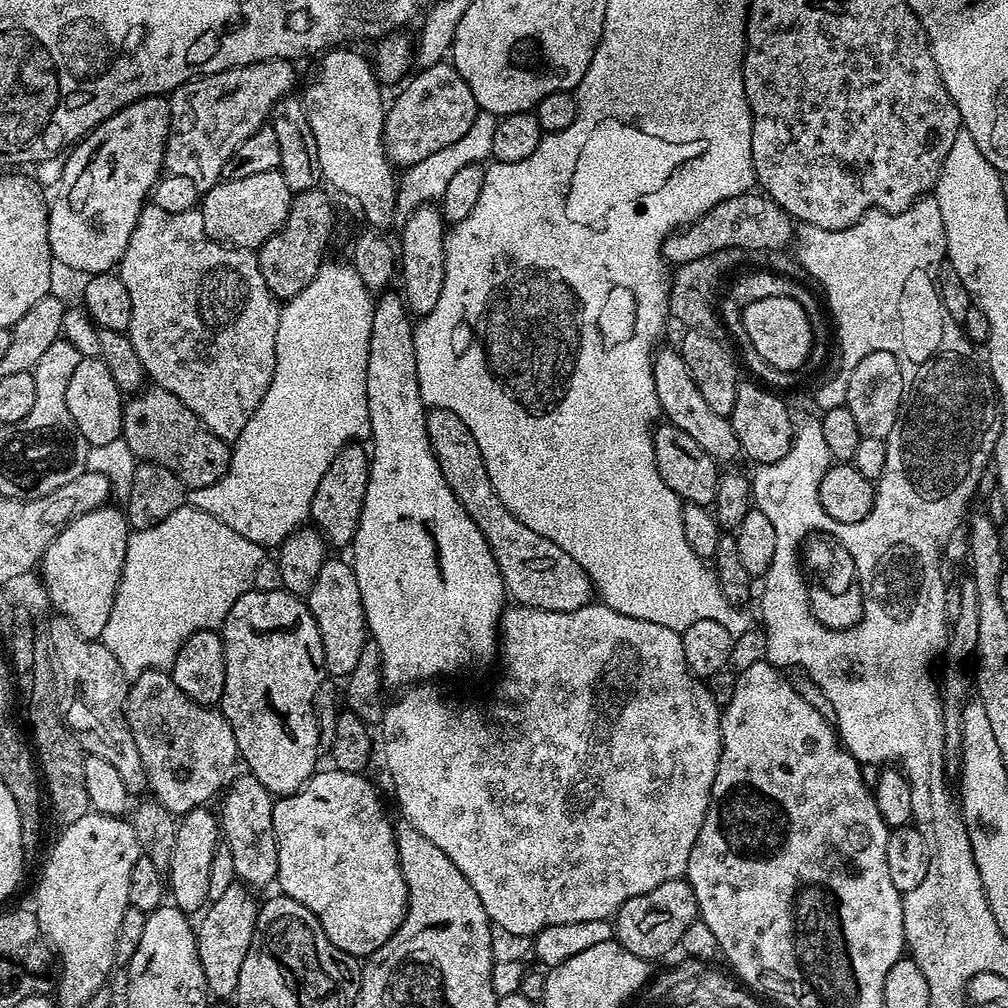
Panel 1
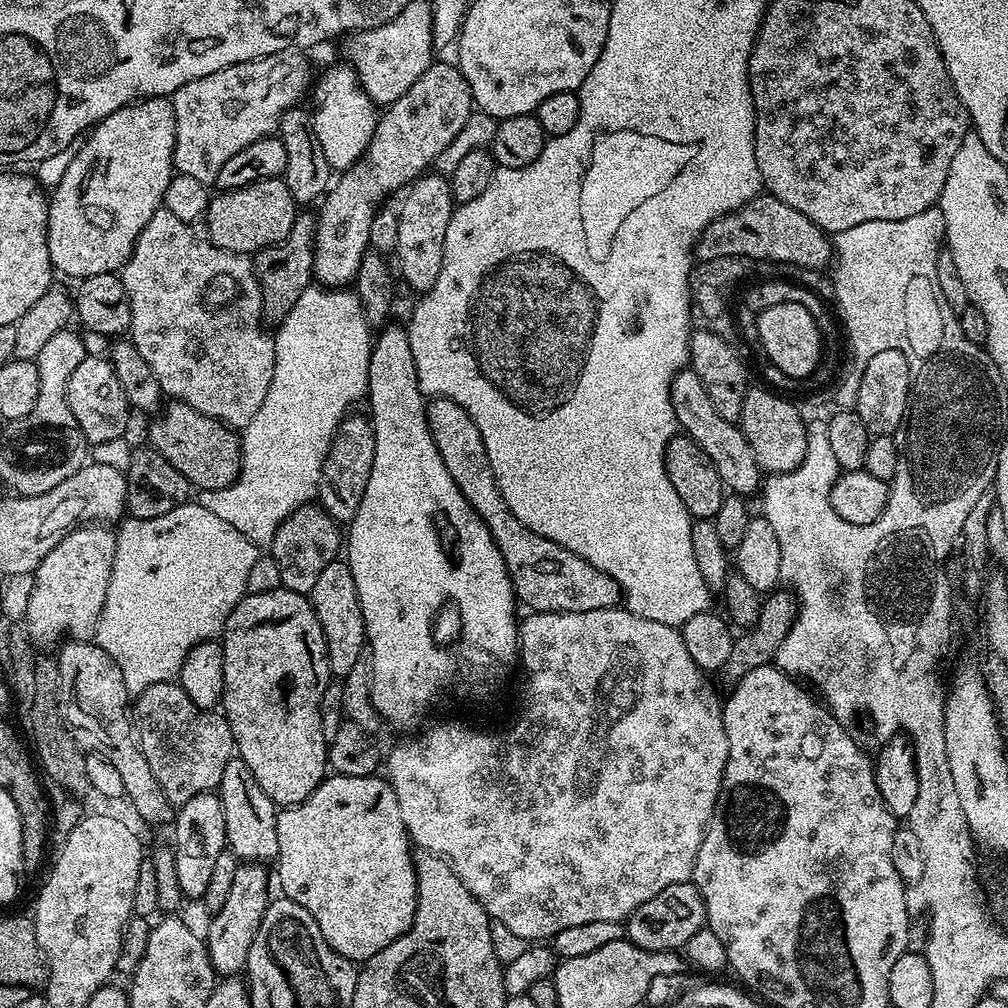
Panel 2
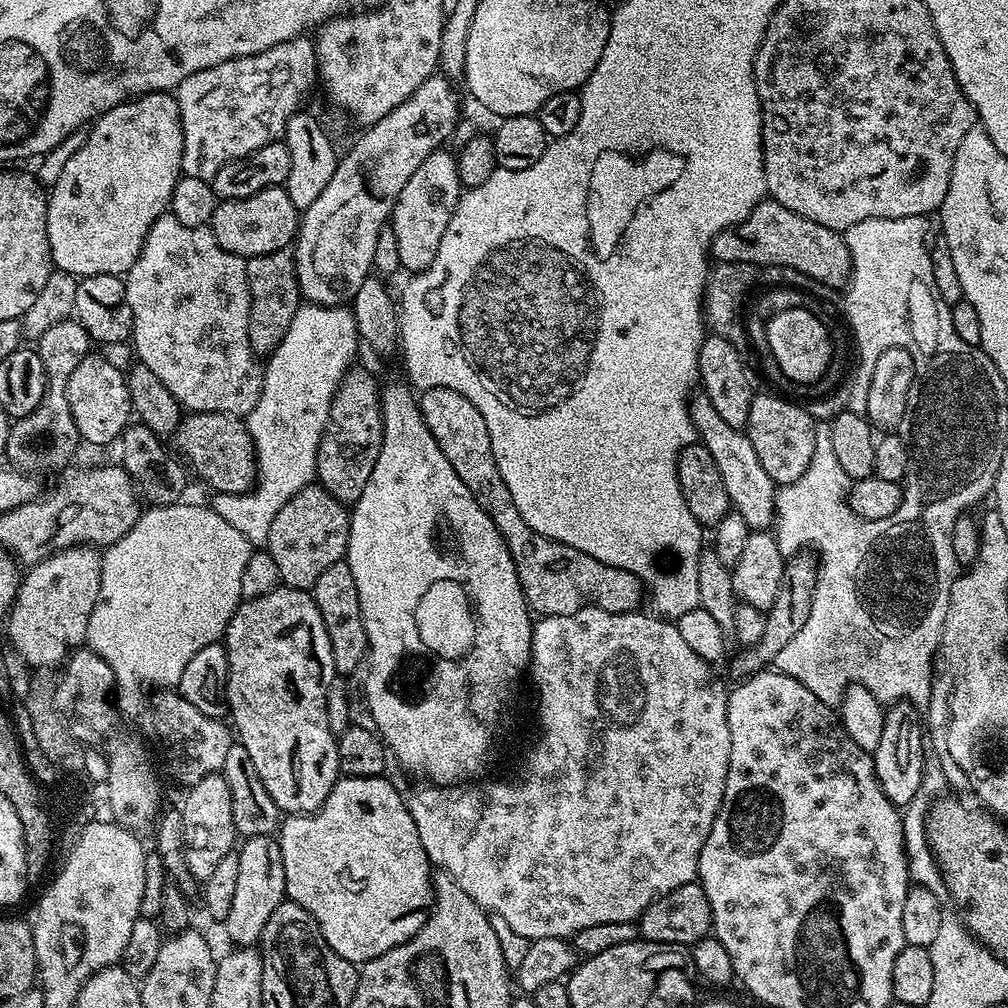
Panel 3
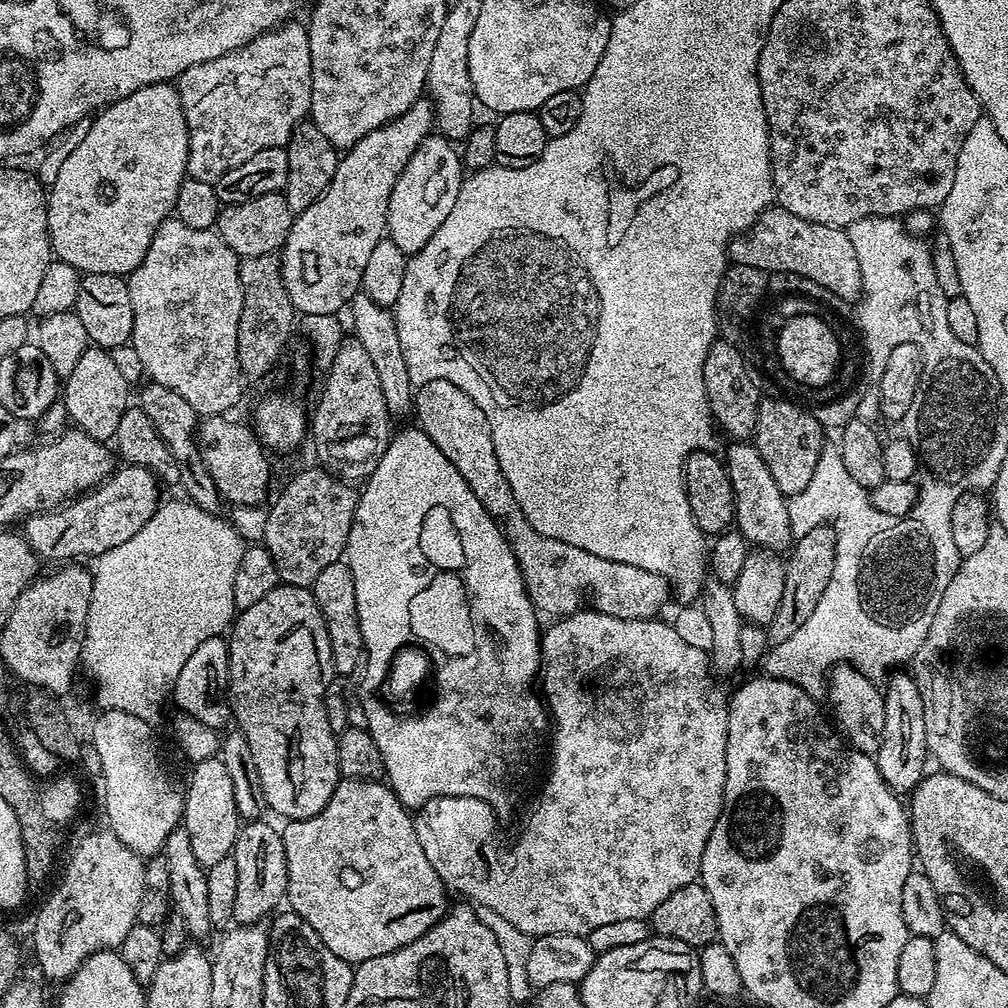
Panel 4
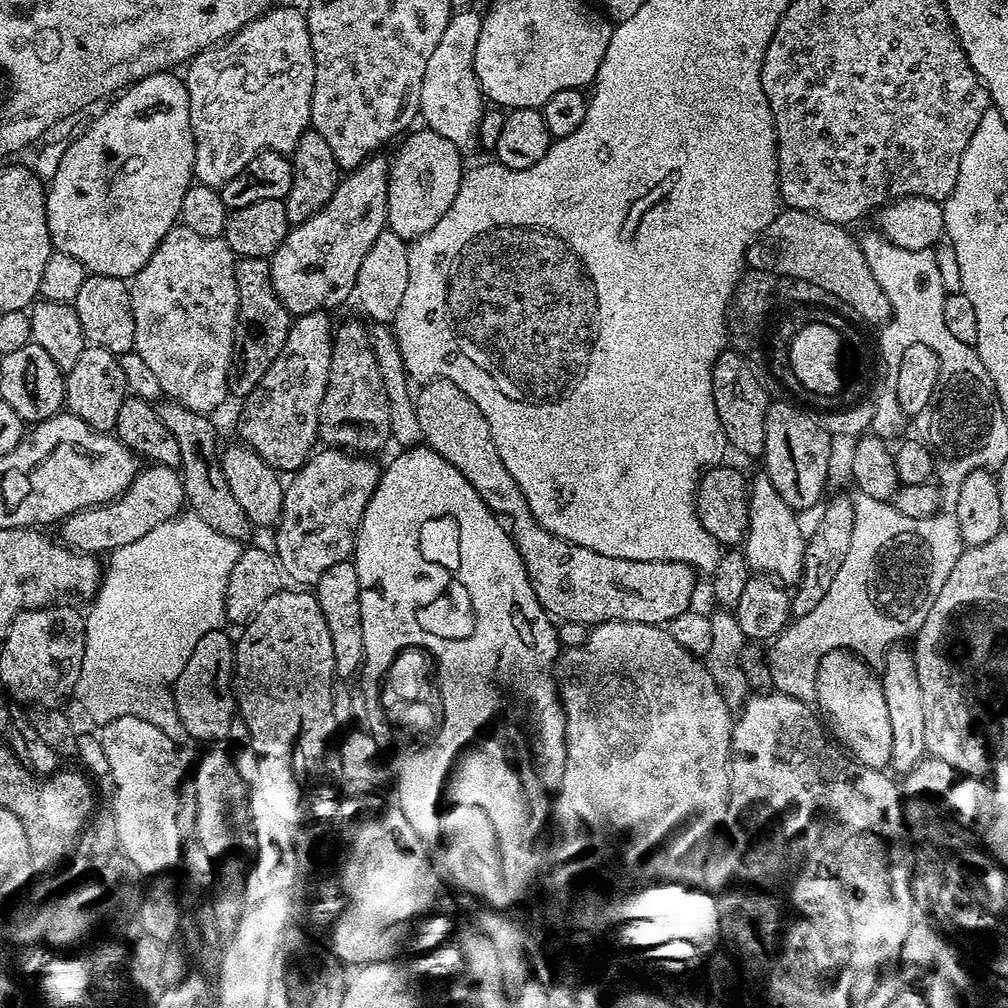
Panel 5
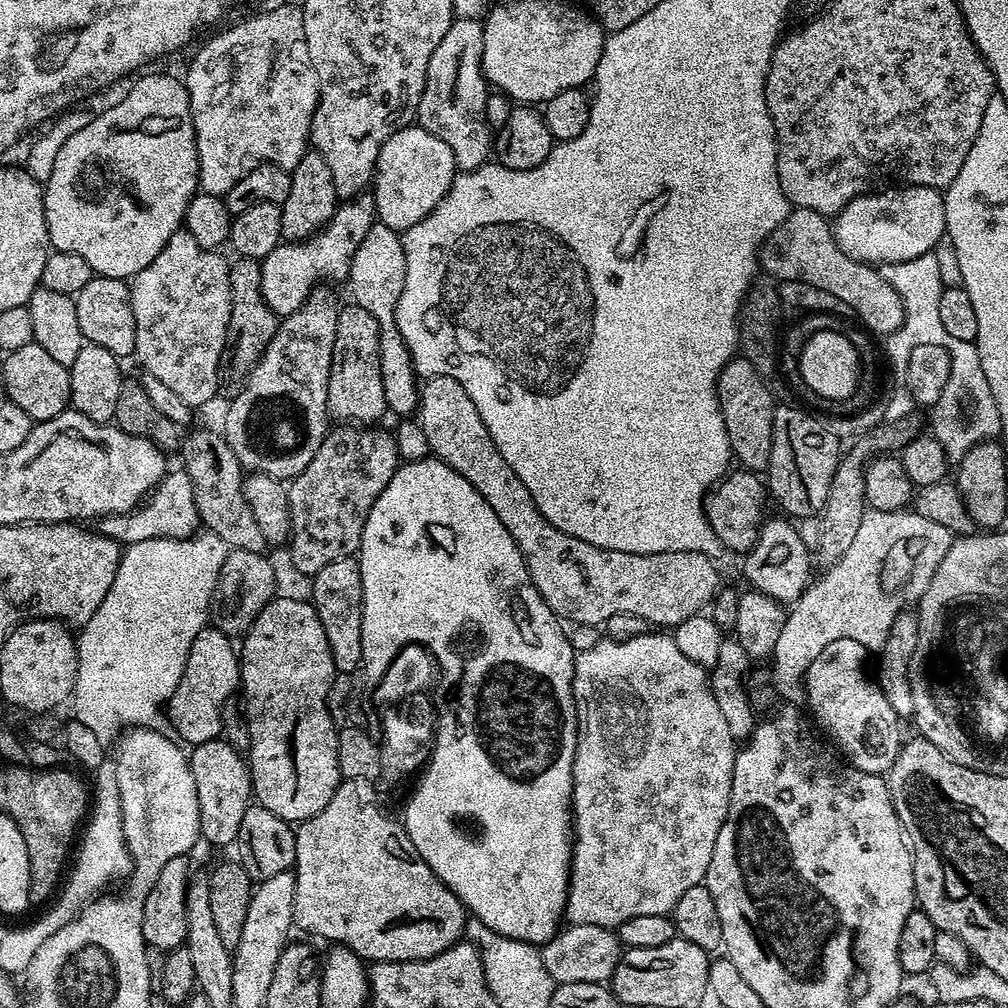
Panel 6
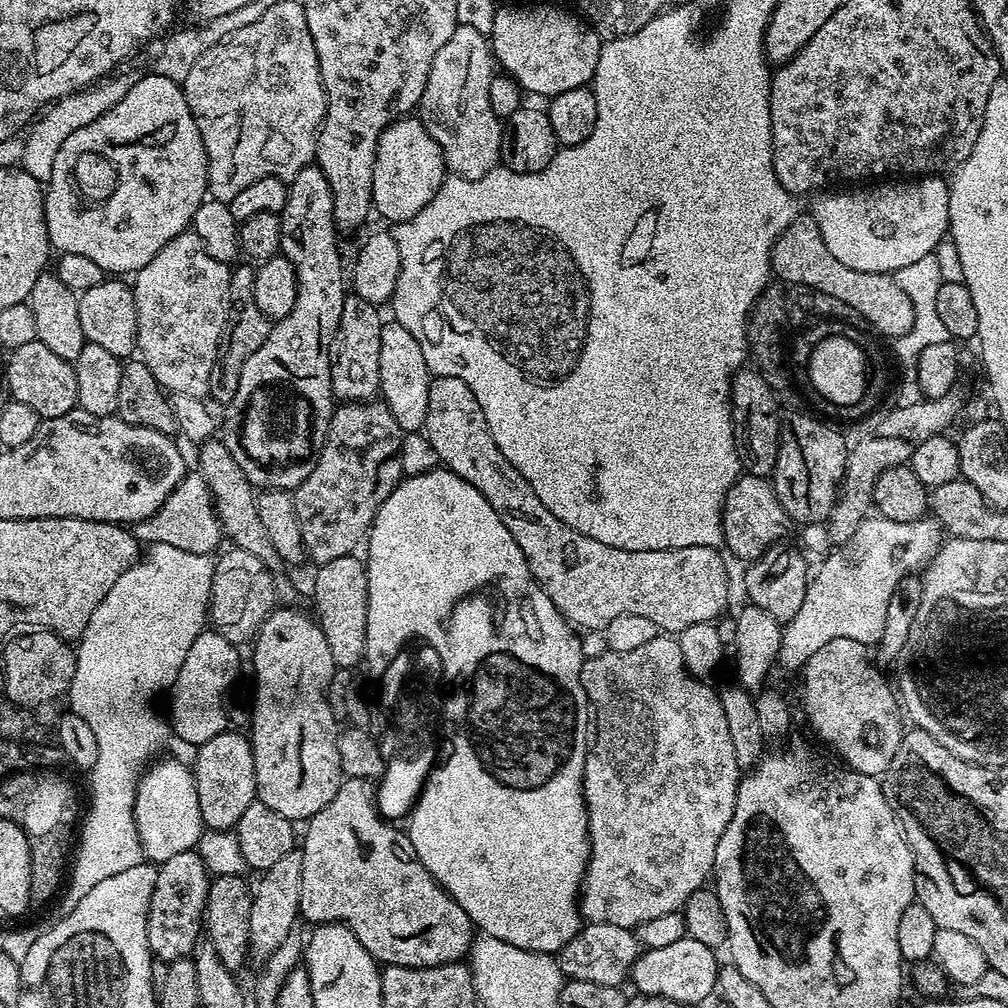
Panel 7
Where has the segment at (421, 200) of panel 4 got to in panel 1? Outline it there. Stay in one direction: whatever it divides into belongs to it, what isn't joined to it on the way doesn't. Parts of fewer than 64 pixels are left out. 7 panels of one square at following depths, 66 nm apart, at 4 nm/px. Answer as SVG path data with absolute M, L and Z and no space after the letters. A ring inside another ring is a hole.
M435 203L423 204L406 216L403 221L404 229L400 232L398 240L398 272L404 276L402 295L408 311L413 317L423 318L438 306L438 298L442 298L442 282L444 281L444 237L446 225L444 215Z

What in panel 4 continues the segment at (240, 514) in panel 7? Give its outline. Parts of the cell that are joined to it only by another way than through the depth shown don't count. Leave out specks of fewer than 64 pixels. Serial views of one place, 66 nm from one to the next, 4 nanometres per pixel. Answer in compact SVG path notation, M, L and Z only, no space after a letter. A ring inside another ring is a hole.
M155 382L145 383L140 390L138 406L144 411L146 418L150 418L150 422L154 422L154 430L158 430L162 442L168 444L170 454L175 458L180 471L178 484L179 487L184 487L183 495L202 510L219 513L222 497L218 486L214 484L214 478L210 478L210 470L206 470L204 459L200 453L198 413L194 410L194 406L190 406L190 402L186 402L186 398L182 398L182 394L174 394L174 390Z

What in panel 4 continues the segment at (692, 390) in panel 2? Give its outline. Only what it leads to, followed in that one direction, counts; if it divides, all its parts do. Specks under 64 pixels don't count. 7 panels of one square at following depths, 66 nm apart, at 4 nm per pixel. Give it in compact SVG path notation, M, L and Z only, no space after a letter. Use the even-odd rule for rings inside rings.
M732 442L729 445L726 467L734 490L735 527L748 539L749 545L763 546L768 550L787 549L794 540L788 513L789 497L778 490L778 482L774 482L766 462L762 462L762 454L758 454L755 443Z

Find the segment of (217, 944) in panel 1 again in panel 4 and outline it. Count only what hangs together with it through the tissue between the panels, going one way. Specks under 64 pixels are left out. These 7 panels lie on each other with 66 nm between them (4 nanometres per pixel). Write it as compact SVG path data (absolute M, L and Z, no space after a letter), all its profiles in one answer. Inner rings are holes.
M267 819L249 820L241 827L231 856L238 866L238 891L234 897L233 921L237 925L259 924L263 916L285 899L288 891L286 850L279 827L267 824Z

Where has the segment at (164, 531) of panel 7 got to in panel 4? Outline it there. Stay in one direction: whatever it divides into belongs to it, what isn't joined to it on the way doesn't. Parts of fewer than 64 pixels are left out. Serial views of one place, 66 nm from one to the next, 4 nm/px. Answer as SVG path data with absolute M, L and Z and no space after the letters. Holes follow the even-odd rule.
M137 464L120 466L108 479L47 512L30 516L22 524L22 535L36 551L37 557L56 562L76 562L79 556L95 558L122 546L129 538L134 538L146 522L156 513L162 503L160 497L161 481L148 468L139 468Z

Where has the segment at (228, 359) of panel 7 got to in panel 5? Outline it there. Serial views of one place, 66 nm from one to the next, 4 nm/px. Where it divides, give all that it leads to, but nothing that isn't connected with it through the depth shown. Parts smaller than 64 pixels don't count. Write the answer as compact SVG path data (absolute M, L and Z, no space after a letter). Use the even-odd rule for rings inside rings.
M239 257L234 270L234 282L238 286L238 314L232 347L232 368L228 372L228 391L233 397L243 398L252 393L258 382L262 382L262 374L266 374L274 358L282 354L282 346L286 346L286 334L290 334L294 317L286 310L286 306L282 306L278 294L274 294L267 259Z

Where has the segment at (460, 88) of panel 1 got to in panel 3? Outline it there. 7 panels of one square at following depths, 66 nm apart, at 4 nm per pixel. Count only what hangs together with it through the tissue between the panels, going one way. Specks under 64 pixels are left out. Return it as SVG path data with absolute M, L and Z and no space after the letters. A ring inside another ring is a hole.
M433 74L430 78L426 78L426 82L422 82L422 86L418 86L418 90L414 90L414 94L410 94L410 98L406 98L406 102L402 102L402 106L394 106L394 110L390 110L390 114L386 114L386 118L378 118L378 122L367 125L361 131L364 133L349 146L348 153L345 156L343 153L337 159L334 174L330 177L330 182L326 182L322 194L318 194L317 200L310 202L310 206L303 209L300 218L300 227L296 230L294 255L296 258L296 273L298 274L300 294L307 303L324 304L327 308L335 308L347 305L354 298L354 294L358 294L358 289L362 287L362 282L366 282L366 278L373 271L372 263L374 262L374 249L378 247L378 234L391 221L392 211L398 202L398 194L402 194L402 186L406 186L406 181L410 178L410 174L414 174L414 170L418 170L418 166L422 166L422 162L426 162L426 158L430 158L430 154L437 151L443 145L440 143L444 139L448 140L453 135L456 123L461 119L460 100L456 97L456 92L452 88L455 88L453 81L449 80L447 76Z

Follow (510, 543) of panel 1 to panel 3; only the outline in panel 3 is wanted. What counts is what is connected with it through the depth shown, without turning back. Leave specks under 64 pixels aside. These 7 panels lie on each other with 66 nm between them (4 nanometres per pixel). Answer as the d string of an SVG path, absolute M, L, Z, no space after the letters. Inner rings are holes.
M438 386L423 389L418 403L430 434L434 434L434 442L442 446L442 454L446 454L450 466L454 466L454 474L462 478L474 502L478 502L478 506L490 514L490 522L498 526L498 534L502 534L510 550L510 558L514 558L520 589L533 613L561 616L574 614L583 608L635 612L641 607L640 599L645 599L646 585L630 574L630 570L598 562L598 558L590 558L590 554L582 554L582 550L574 550L574 546L554 542L526 526L522 514L518 514L518 506L514 506L514 498L510 498L506 482L502 482L502 474L498 474L498 462L494 462L494 454L490 450L486 421L482 414L478 414L478 406L474 406L470 398L458 394L458 390Z

